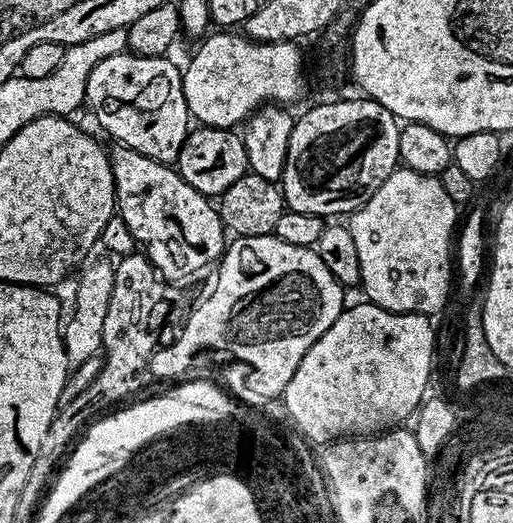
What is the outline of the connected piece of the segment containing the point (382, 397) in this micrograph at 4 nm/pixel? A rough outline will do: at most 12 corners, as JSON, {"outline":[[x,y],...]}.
{"outline":[[343,308],[286,388],[307,442],[401,426],[427,396],[421,313]]}

